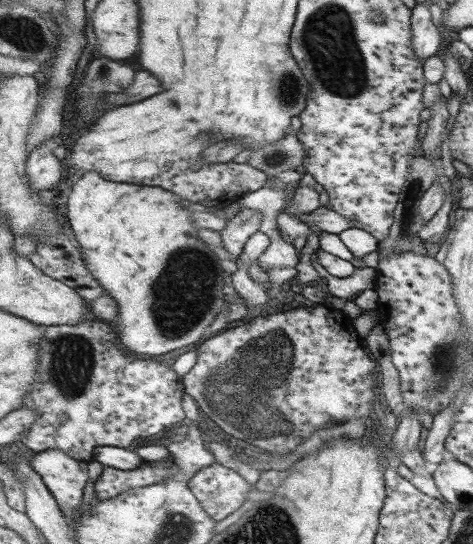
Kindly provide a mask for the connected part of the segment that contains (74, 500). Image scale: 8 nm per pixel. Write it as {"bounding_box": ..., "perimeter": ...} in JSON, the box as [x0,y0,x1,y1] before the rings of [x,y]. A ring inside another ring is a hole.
{"bounding_box":[31,449,89,523],"perimeter":[[[61,449],[41,452],[35,459],[31,459],[31,464],[43,476],[72,523],[79,515],[78,509],[85,497],[89,465],[85,461],[77,461],[77,458]]]}

